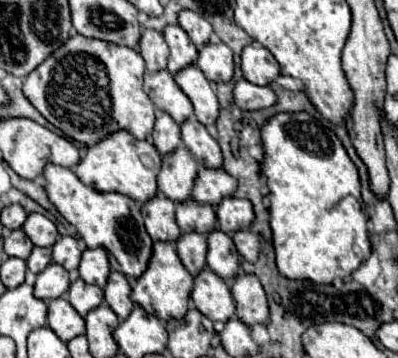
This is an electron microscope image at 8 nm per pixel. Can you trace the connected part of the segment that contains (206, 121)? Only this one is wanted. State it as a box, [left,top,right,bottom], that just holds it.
[174,66,220,126]

